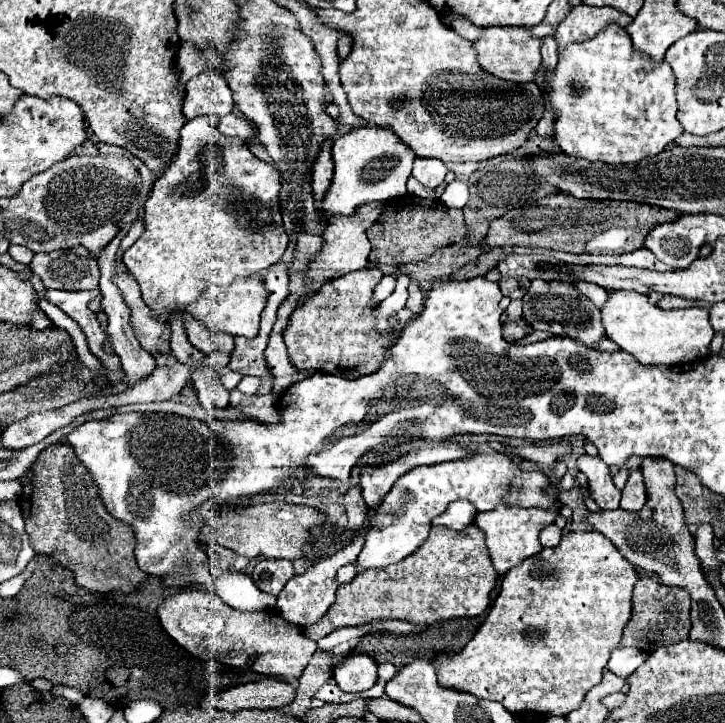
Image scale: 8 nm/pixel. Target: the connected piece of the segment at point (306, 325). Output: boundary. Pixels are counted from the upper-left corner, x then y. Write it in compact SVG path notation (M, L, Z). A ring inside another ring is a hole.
M370 267L330 279L320 289L320 295L314 295L304 307L300 307L300 311L290 315L288 327L284 329L284 343L290 363L298 371L324 371L344 379L356 379L374 373L380 367L398 327L398 319L394 319L394 329L388 335L376 335L376 331L372 331L372 309L368 303L380 277L382 271Z

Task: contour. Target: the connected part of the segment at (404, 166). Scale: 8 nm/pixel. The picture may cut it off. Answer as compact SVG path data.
M362 127L352 129L334 141L334 177L328 193L320 201L318 209L324 219L332 215L354 215L356 209L372 201L388 201L406 195L406 181L412 173L414 151L406 147L394 131L388 127Z

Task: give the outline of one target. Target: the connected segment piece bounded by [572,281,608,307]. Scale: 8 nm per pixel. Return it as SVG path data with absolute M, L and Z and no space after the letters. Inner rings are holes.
M576 281L576 283L572 283L572 287L578 289L582 295L586 295L596 307L602 307L602 305L604 305L604 299L608 299L606 289L596 287L596 285L592 285L592 283L580 283L580 281Z

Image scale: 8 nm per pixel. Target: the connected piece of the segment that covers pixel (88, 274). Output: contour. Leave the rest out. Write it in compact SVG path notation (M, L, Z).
M82 245L72 249L58 249L52 253L36 253L30 269L42 279L46 289L96 289L100 279L96 259Z

